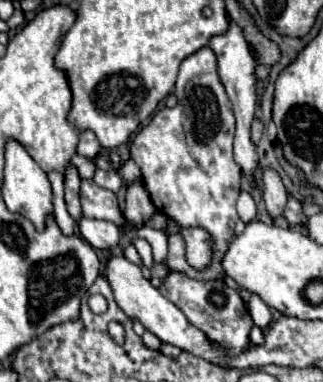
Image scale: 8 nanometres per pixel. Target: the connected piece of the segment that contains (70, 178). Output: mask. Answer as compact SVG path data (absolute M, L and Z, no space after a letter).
M73 165L65 169L65 203L69 207L69 215L73 221L81 221L81 205L79 205L79 173Z

